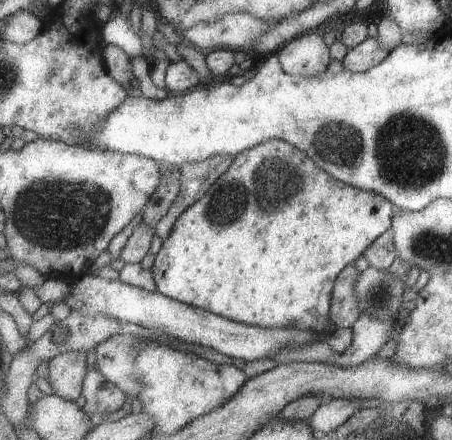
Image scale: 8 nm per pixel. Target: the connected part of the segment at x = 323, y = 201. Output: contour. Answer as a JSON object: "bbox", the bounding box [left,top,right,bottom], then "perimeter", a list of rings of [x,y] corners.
{"bbox":[151,139,394,339],"perimeter":[[[270,139],[258,143],[234,157],[230,168],[217,181],[213,182],[213,185],[203,194],[201,199],[193,202],[193,205],[181,213],[172,232],[161,241],[161,249],[156,253],[151,269],[157,292],[184,304],[210,311],[215,315],[248,326],[297,328],[298,330],[315,332],[319,336],[323,336],[322,339],[327,339],[337,328],[330,318],[330,303],[337,276],[347,265],[353,264],[358,257],[361,257],[372,241],[375,241],[377,237],[392,227],[393,208],[394,205],[386,197],[351,187],[351,184],[335,179],[329,173],[325,173],[323,169],[317,169],[315,162],[305,152],[285,140]]]}

